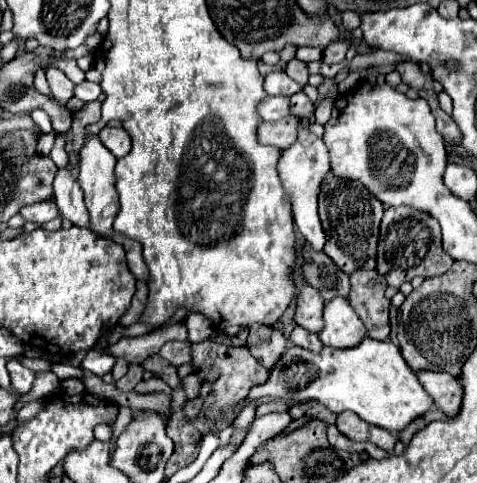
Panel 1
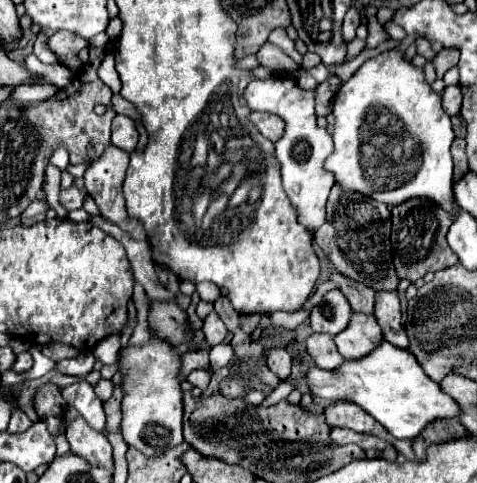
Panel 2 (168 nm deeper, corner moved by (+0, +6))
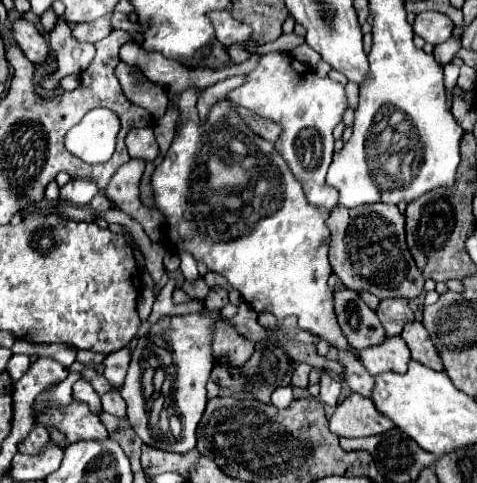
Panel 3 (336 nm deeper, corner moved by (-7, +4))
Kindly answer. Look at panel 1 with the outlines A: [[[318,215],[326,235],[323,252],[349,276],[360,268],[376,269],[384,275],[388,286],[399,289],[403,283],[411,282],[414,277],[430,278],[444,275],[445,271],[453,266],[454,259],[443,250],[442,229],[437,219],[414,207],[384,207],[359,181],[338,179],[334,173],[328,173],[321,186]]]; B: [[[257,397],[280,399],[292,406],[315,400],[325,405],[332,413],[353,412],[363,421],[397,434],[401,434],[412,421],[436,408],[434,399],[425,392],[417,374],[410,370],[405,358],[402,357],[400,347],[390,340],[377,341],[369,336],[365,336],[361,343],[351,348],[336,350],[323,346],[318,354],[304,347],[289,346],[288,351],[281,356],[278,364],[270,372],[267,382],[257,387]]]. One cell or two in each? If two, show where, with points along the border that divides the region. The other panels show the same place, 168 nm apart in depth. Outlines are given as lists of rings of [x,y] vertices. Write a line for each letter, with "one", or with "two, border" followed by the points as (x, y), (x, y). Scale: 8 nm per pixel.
A: two, border (385, 207), (379, 225), (375, 268)
B: one

